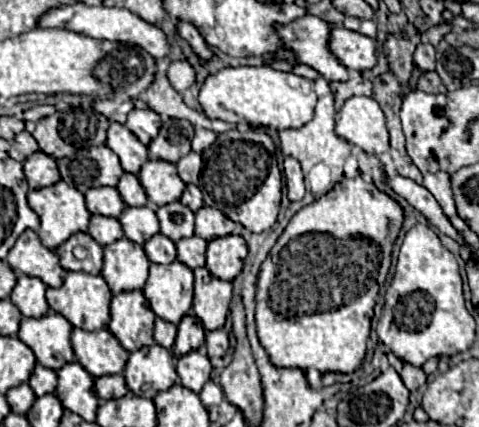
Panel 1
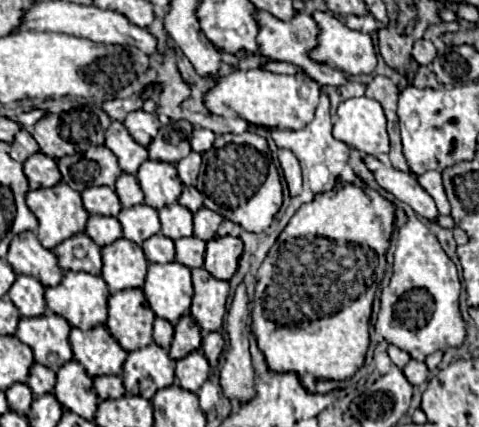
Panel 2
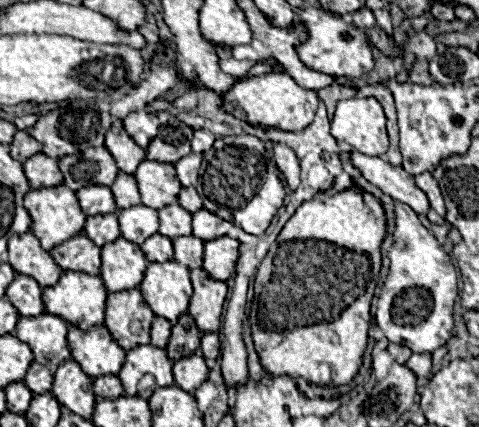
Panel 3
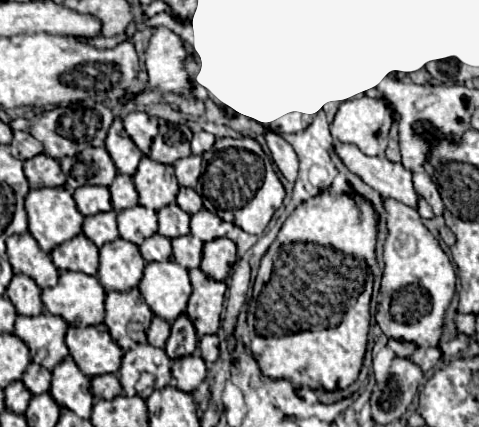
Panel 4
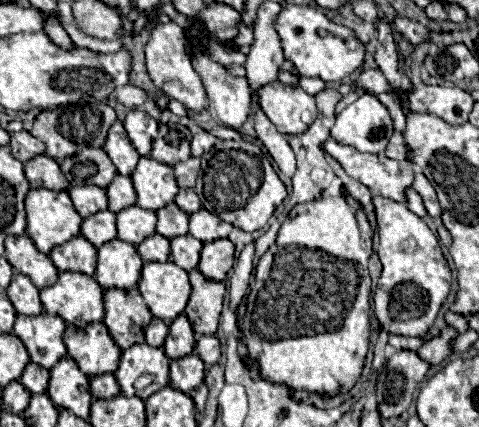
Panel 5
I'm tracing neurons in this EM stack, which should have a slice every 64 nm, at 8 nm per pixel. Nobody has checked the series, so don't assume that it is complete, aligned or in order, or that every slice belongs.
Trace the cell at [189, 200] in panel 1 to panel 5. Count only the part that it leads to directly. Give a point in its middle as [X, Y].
[187, 200]

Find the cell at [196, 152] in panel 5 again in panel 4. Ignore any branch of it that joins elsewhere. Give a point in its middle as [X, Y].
[241, 187]

